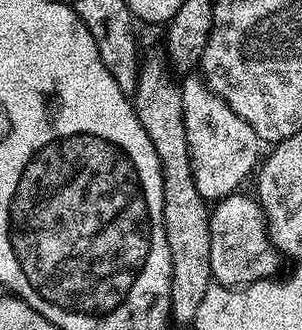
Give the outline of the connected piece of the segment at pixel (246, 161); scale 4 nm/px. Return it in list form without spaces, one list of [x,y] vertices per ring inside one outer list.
[[[189,75],[184,78],[184,81],[185,85],[182,84],[180,86],[181,98],[183,99],[183,123],[187,127],[187,147],[191,155],[191,167],[195,175],[195,187],[199,187],[199,195],[203,195],[206,201],[216,203],[221,200],[221,198],[238,192],[238,190],[242,188],[241,184],[243,184],[248,177],[250,180],[250,178],[254,176],[255,170],[258,168],[259,162],[263,157],[263,142],[261,138],[255,135],[255,131],[243,119],[239,119],[239,115],[235,115],[235,111],[231,111],[231,107],[227,107],[227,103],[224,99],[210,91],[208,85],[205,84],[200,76]]]

